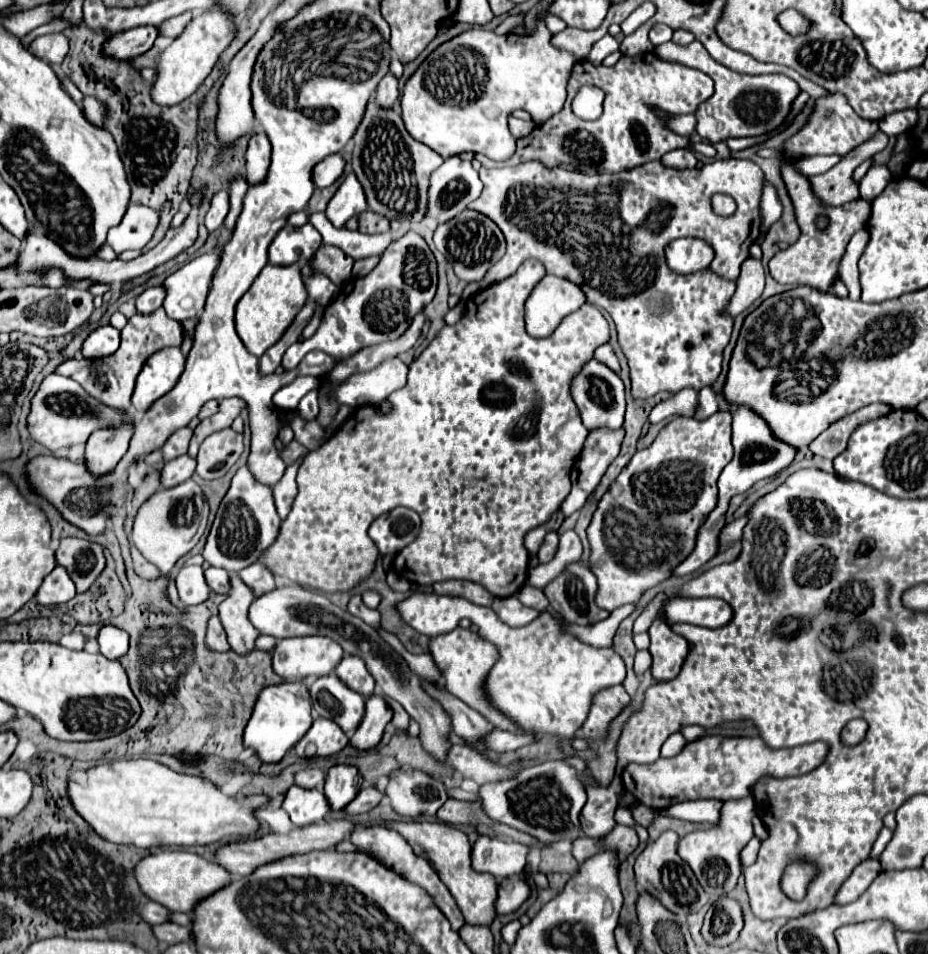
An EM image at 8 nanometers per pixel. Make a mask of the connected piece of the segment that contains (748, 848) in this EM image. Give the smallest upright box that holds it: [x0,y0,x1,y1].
[741,837,761,867]

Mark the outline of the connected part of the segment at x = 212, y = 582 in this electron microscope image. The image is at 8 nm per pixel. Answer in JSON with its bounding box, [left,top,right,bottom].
[205,567,231,593]

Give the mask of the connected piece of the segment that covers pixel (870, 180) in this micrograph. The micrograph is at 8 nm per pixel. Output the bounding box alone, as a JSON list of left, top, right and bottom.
[859,165,891,201]

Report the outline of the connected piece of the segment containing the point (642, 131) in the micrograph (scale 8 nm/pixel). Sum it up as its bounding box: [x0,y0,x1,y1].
[475,53,713,175]

